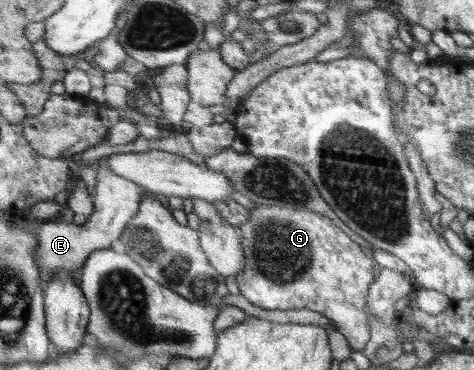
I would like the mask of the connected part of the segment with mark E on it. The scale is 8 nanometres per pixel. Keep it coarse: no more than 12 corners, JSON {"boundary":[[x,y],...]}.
{"boundary":[[98,160],[85,224],[36,223],[37,267],[75,273],[113,247],[146,188]]}

